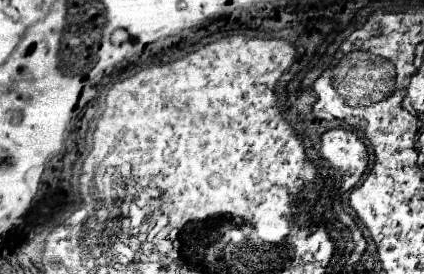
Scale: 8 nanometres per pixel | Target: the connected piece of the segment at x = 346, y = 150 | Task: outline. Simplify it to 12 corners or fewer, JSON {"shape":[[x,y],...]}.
{"shape":[[351,130],[321,136],[321,158],[341,172],[339,195],[367,168],[369,152]]}

